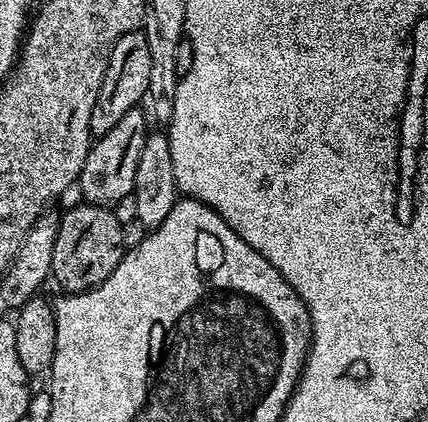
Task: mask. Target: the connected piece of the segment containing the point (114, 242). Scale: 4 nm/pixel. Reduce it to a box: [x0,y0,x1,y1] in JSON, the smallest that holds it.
[51,202,124,293]

